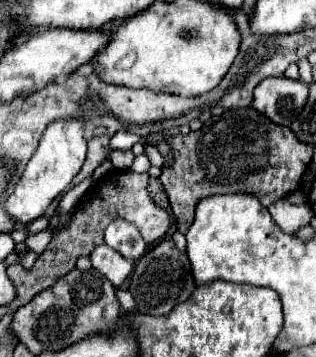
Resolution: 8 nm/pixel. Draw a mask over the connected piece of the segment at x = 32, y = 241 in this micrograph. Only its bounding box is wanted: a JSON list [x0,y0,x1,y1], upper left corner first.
[24,230,52,254]

